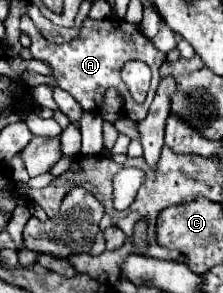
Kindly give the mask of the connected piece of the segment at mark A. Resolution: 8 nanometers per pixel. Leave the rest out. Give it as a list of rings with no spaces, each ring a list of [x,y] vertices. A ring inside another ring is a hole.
[[[21,16],[21,32],[27,32],[31,36],[31,54],[33,58],[45,60],[53,66],[53,76],[59,82],[59,88],[67,90],[79,104],[83,110],[87,112],[101,112],[103,110],[103,98],[105,98],[105,90],[115,88],[121,96],[123,102],[123,116],[131,118],[133,122],[141,122],[147,116],[147,110],[153,102],[155,92],[160,80],[159,69],[161,64],[165,62],[165,52],[153,48],[153,42],[149,38],[143,36],[139,24],[131,24],[125,22],[121,18],[103,18],[103,20],[93,20],[93,18],[85,18],[81,24],[81,30],[75,40],[65,42],[65,44],[53,44],[49,40],[45,40],[45,36],[37,30],[37,26],[33,24],[33,20],[29,16]],[[125,60],[141,60],[147,62],[152,72],[152,80],[147,93],[147,98],[143,104],[135,104],[133,98],[129,96],[125,84],[121,84],[119,80],[119,70],[121,64],[125,64]],[[101,90],[101,108],[95,108],[95,96]]]

